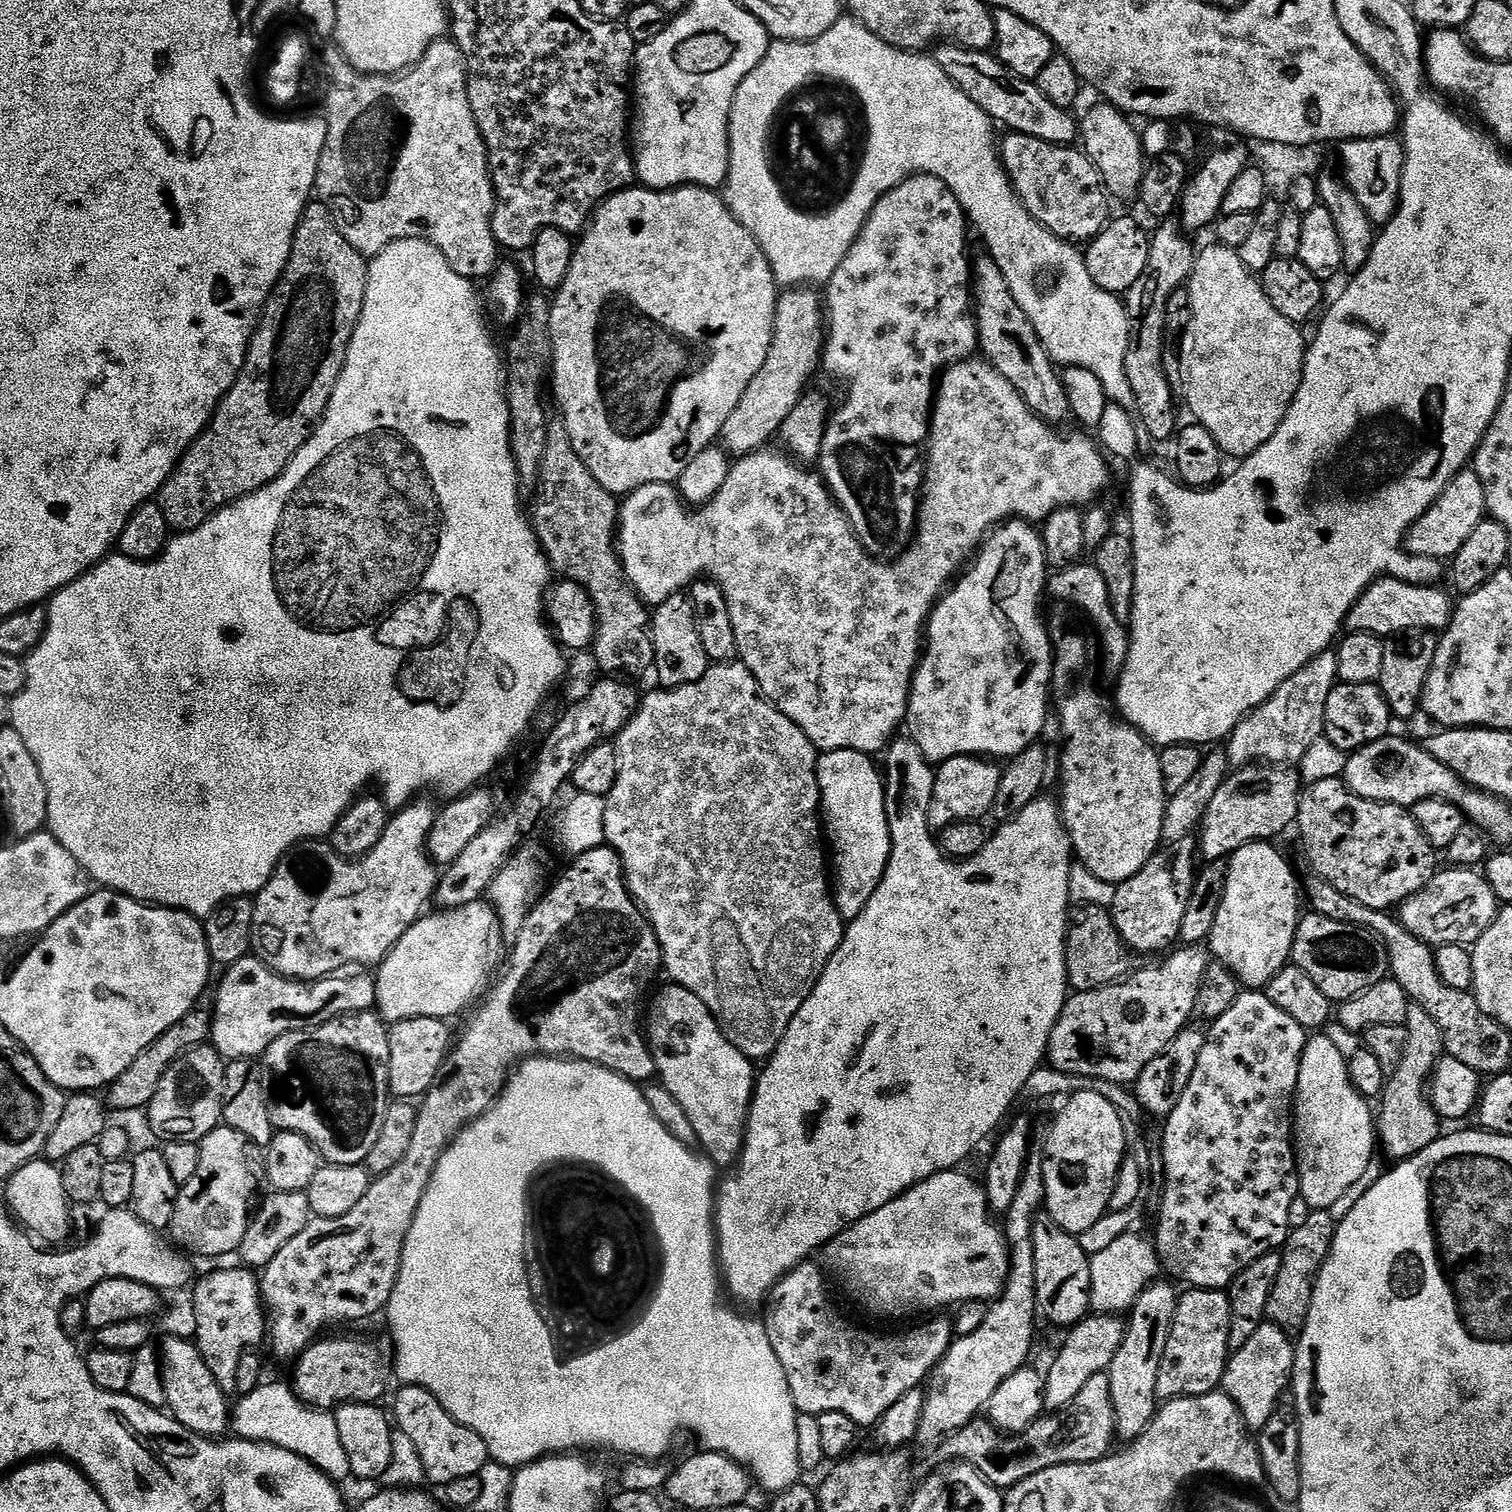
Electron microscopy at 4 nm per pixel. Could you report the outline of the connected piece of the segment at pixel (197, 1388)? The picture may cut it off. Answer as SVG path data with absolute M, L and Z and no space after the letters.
M168 1336L165 1341L164 1349L160 1348L158 1355L167 1407L174 1413L176 1421L191 1432L209 1438L223 1437L230 1428L230 1404L224 1401L227 1400L226 1394L218 1382L214 1382L210 1366L206 1366L202 1354L191 1339Z

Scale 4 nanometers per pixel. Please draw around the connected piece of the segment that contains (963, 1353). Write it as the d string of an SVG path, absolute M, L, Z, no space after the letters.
M1036 1150L1029 1155L1018 1194L1002 1220L1002 1231L1008 1245L1008 1277L1004 1291L989 1307L986 1322L982 1322L974 1334L953 1339L948 1352L932 1372L926 1384L924 1413L916 1435L919 1443L939 1445L953 1432L961 1432L987 1409L990 1398L994 1398L994 1390L998 1390L1010 1374L1029 1363L1032 1339L1036 1336L1036 1316L1038 1320L1034 1230L1045 1207L1045 1198L1044 1153Z

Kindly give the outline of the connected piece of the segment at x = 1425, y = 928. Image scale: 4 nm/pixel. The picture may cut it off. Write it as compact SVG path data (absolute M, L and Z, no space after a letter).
M1455 866L1445 869L1445 872L1444 869L1437 871L1436 877L1421 892L1399 905L1400 925L1429 946L1471 946L1491 926L1502 905L1479 871Z

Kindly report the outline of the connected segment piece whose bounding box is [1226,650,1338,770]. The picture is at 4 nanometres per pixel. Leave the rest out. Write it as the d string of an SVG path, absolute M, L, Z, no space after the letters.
M1329 650L1311 660L1302 670L1298 670L1294 678L1286 678L1286 682L1282 682L1282 686L1274 690L1269 700L1255 708L1228 737L1226 751L1229 765L1239 770L1249 766L1292 766L1299 762L1306 754L1306 750L1310 750L1310 746L1314 746L1314 742L1324 735L1326 698L1330 698L1330 690L1338 683L1337 672L1336 653Z

